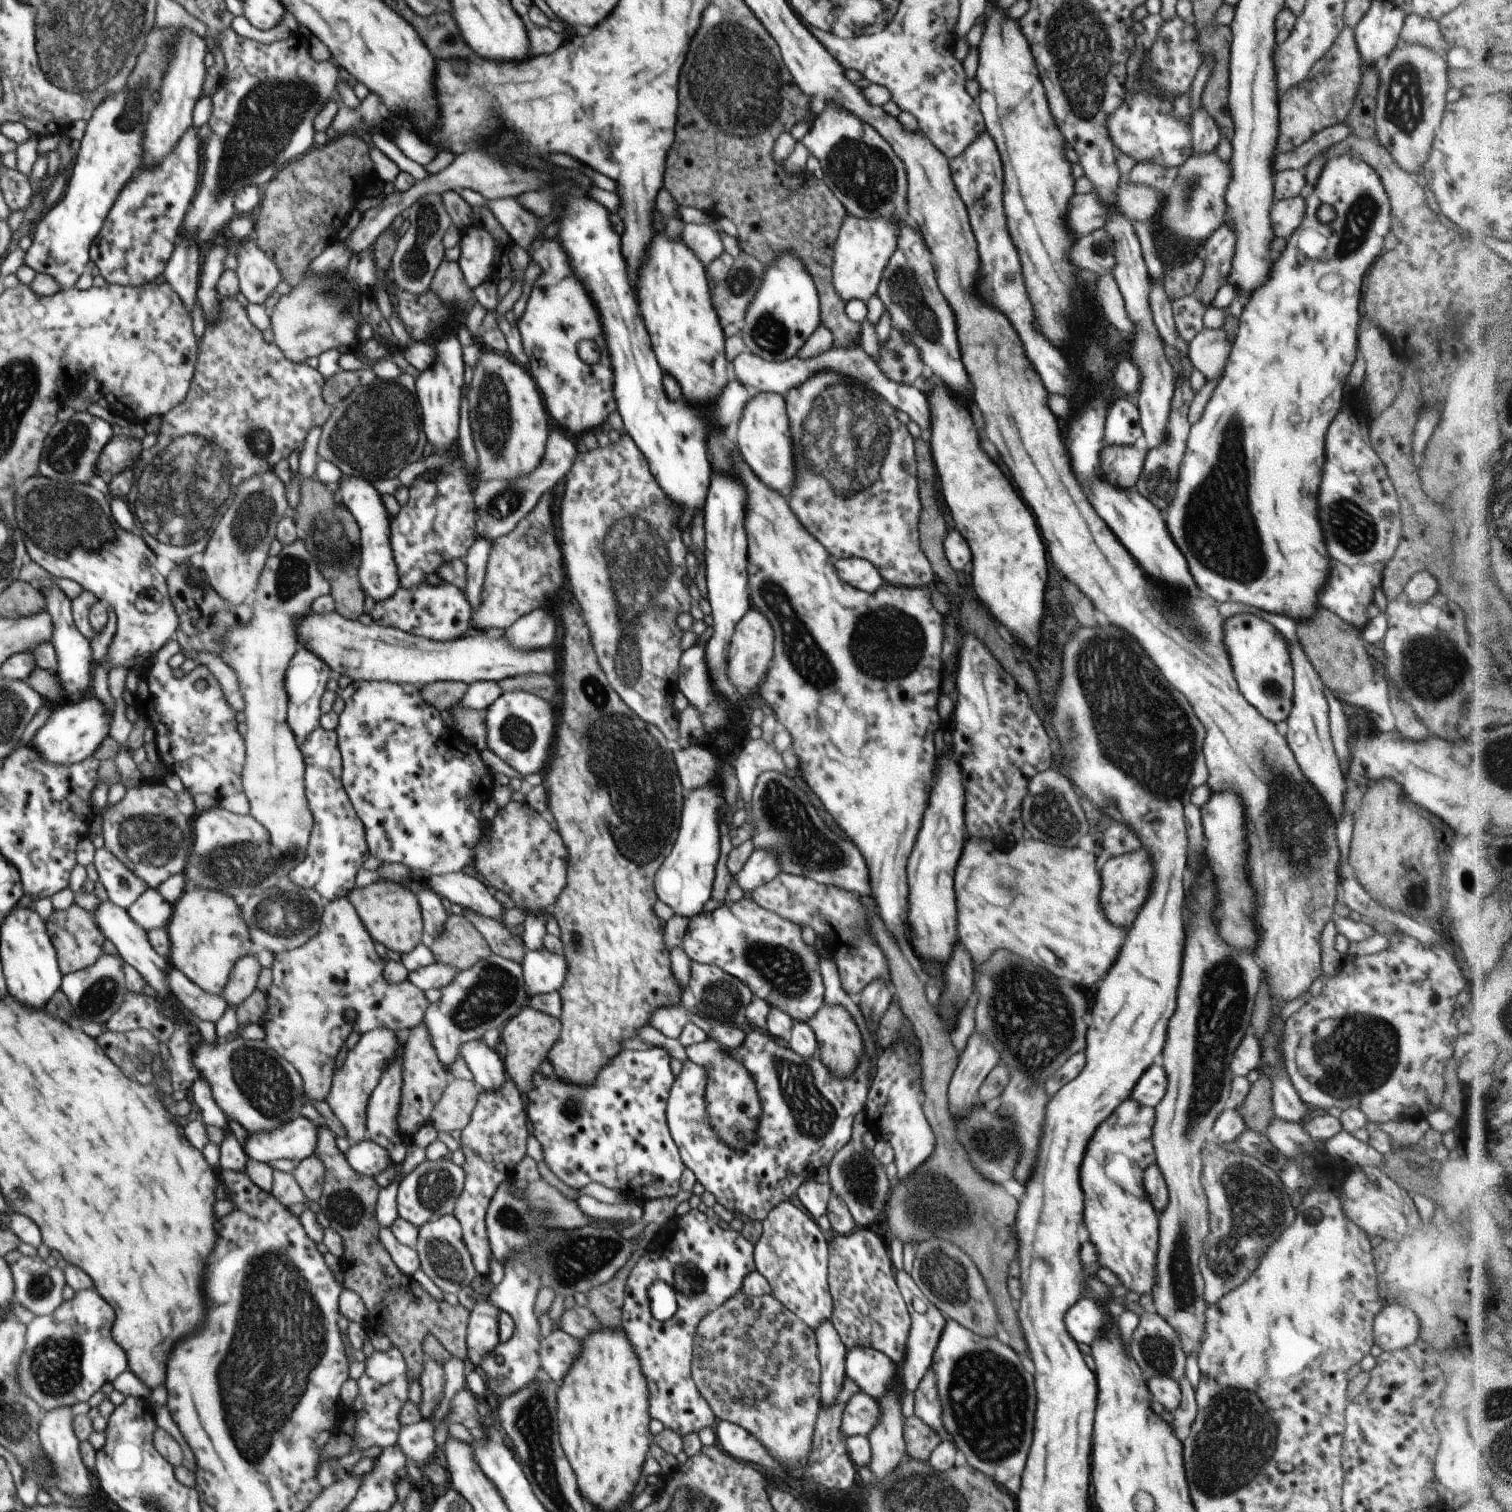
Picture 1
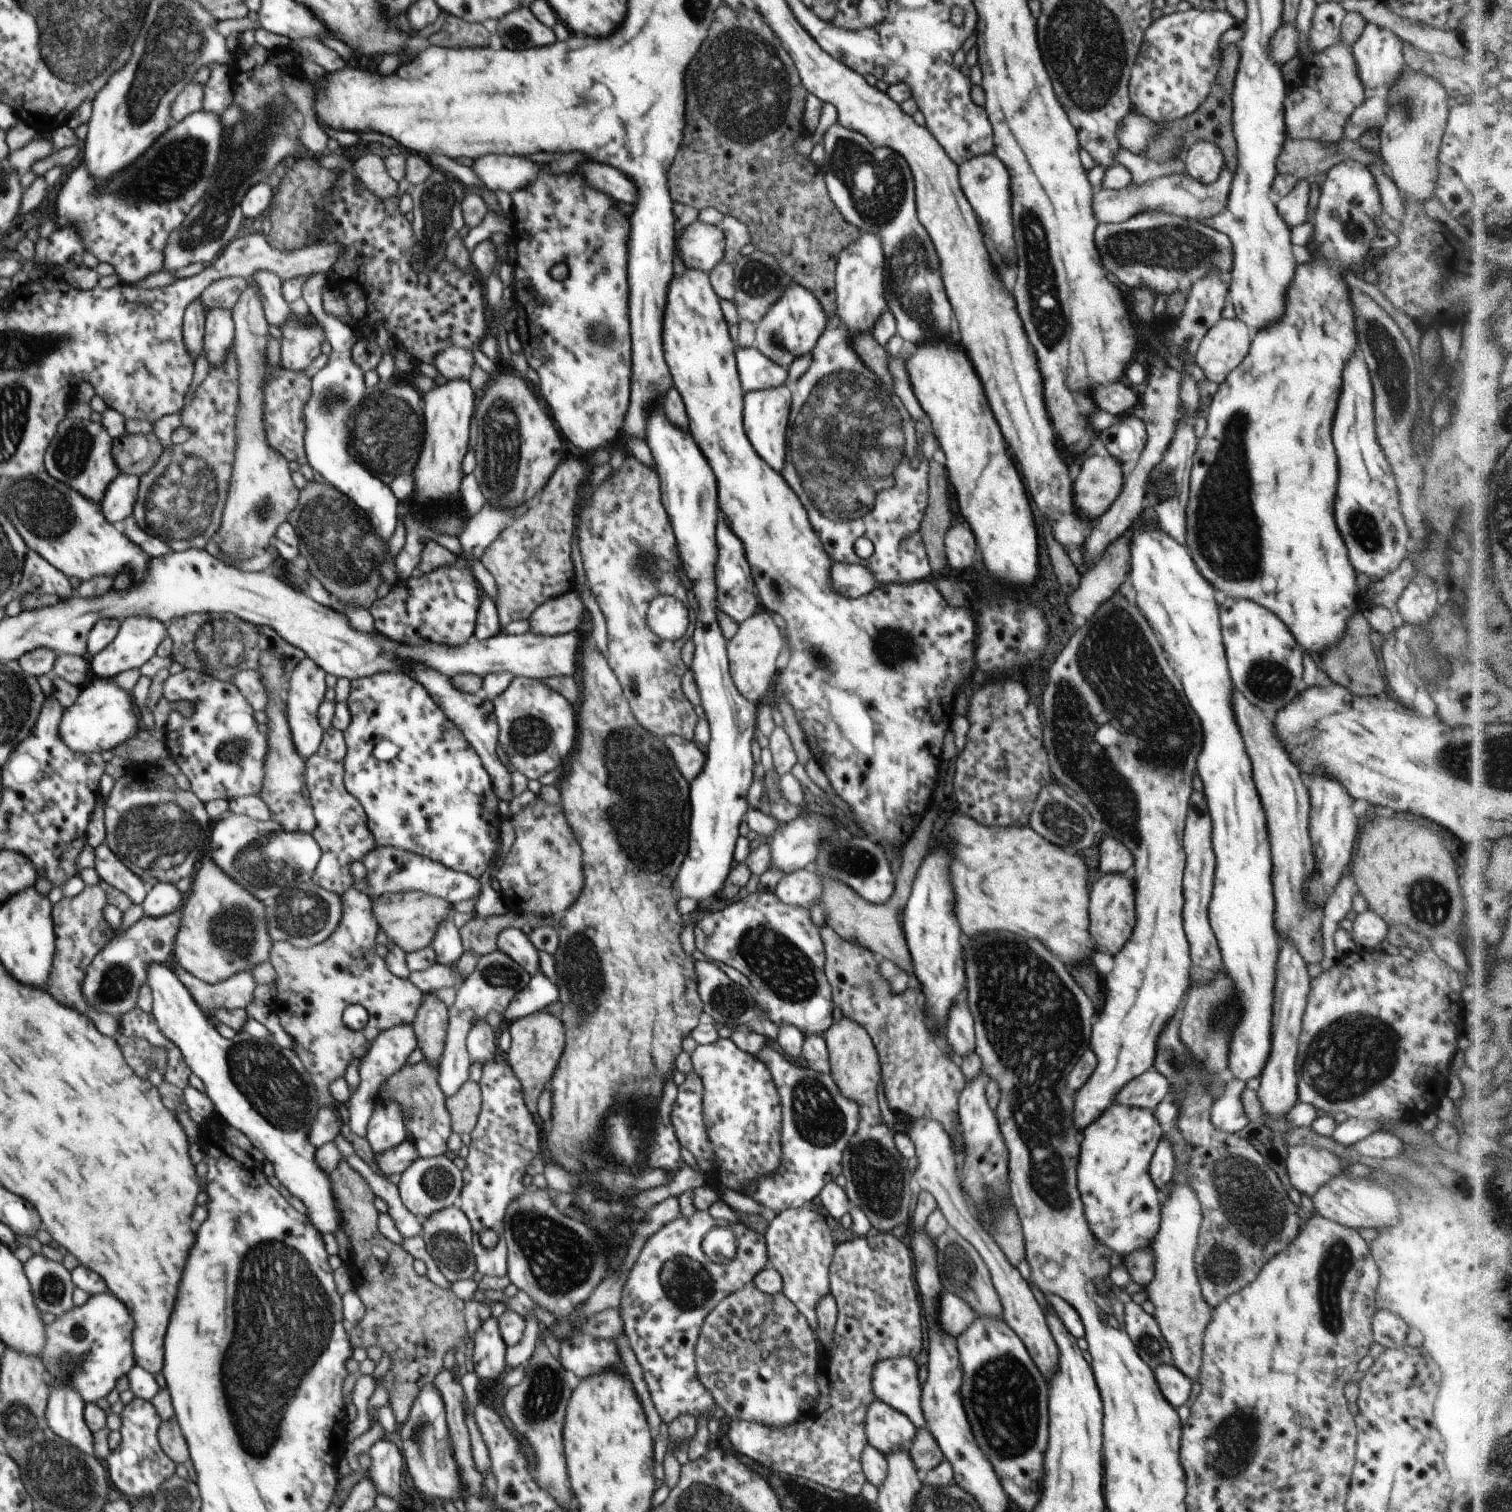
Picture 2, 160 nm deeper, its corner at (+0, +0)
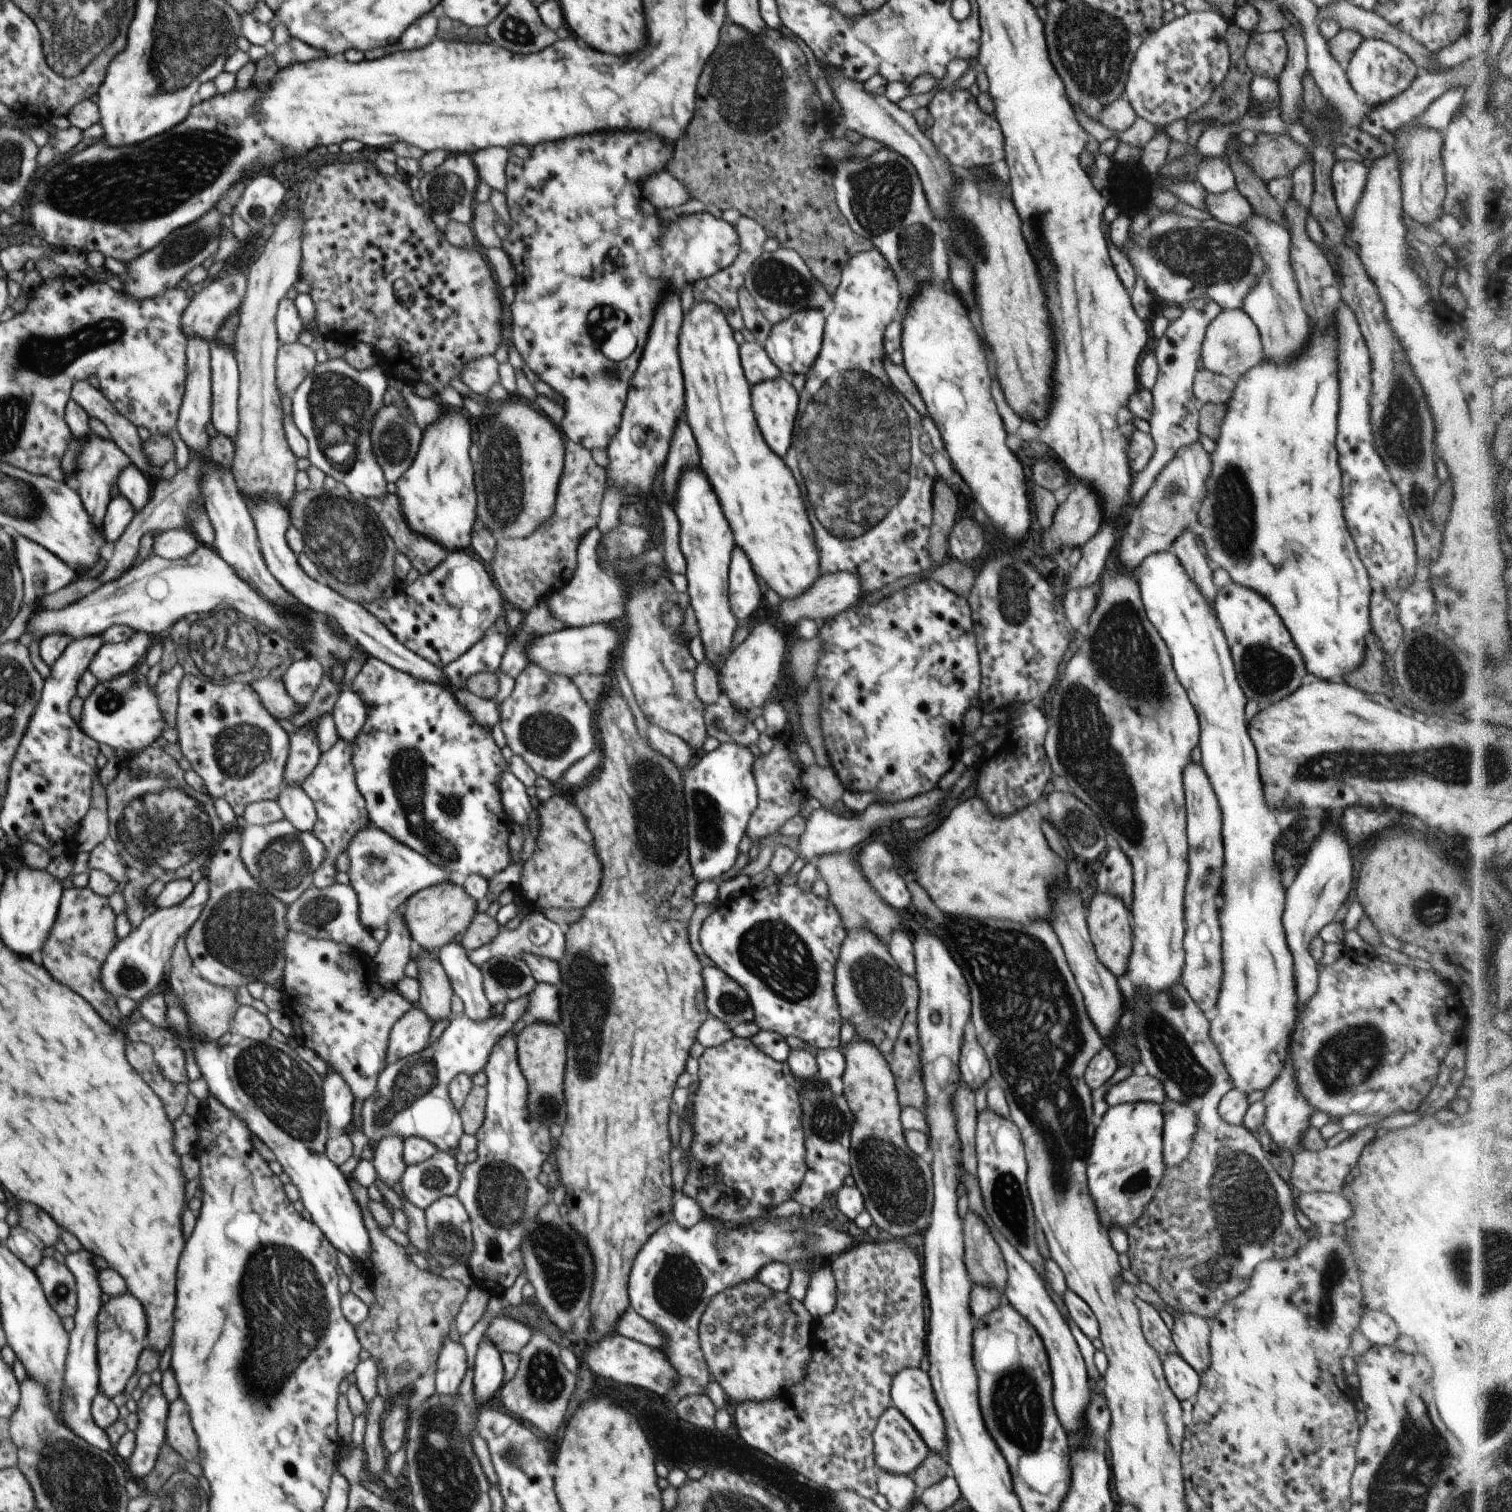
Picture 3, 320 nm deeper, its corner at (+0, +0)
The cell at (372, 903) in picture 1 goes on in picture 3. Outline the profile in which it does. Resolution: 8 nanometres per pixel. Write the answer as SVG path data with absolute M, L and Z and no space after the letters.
M461 881L435 884L434 886L419 890L406 902L406 908L401 910L408 925L415 946L422 949L437 950L454 942L458 934L464 934L471 925L476 910L477 902L466 893Z

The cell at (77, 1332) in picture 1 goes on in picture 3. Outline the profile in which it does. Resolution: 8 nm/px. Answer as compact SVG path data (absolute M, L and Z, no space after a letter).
M116 1296L116 1298L110 1298L108 1302L101 1306L98 1313L98 1334L97 1334L97 1353L99 1360L99 1392L104 1393L110 1398L114 1398L116 1394L120 1394L128 1380L132 1378L132 1374L136 1372L136 1366L138 1366L138 1358L142 1354L142 1350L146 1348L146 1332L149 1331L150 1321L146 1320L147 1312L142 1308L142 1304L134 1298L134 1296Z

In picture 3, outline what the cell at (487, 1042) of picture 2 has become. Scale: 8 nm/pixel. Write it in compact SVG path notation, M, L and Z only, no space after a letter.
M448 943L436 952L453 991L464 1003L464 1015L475 1021L492 1016L493 1005L486 998L481 970L469 959L463 945Z

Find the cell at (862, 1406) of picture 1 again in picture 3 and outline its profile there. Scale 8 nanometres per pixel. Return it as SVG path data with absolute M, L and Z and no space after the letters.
M894 1406L888 1407L878 1419L873 1432L873 1451L878 1469L895 1475L912 1477L913 1472L929 1455L929 1448L912 1423Z

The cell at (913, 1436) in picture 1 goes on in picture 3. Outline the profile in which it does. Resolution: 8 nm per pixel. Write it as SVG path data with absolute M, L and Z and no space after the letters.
M930 1451L924 1462L912 1474L917 1496L919 1497L924 1490L938 1484L947 1476L952 1477L954 1474L946 1457Z

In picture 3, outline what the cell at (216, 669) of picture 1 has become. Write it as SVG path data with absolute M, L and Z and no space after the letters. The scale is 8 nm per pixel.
M261 678L250 686L258 693L269 713L278 720L290 720L291 716L301 712L299 704L288 694L283 679Z

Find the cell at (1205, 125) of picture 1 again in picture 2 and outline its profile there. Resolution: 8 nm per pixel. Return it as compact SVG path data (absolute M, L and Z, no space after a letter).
M1206 141L1192 144L1184 160L1187 174L1204 184L1216 182L1221 168L1225 166L1221 148Z

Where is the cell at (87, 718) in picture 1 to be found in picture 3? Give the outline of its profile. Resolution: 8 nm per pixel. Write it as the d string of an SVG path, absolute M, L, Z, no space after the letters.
M139 669L120 675L116 679L98 683L91 695L83 700L82 718L79 726L82 732L98 744L109 744L112 748L139 751L148 748L162 730L166 730L166 716L159 707L159 696L148 685L146 675Z

